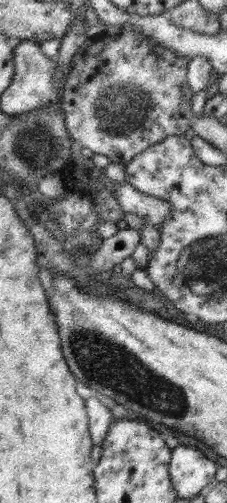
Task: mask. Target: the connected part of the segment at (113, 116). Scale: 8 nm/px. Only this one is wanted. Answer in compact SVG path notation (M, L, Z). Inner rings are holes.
M98 22L96 26L84 26L84 33L86 33L86 40L80 44L80 47L76 49L76 52L72 56L70 72L67 74L65 83L63 84L62 100L59 105L63 112L64 124L67 127L67 134L69 138L72 138L78 146L82 146L93 153L102 154L109 158L110 163L123 164L127 163L133 156L136 156L139 152L142 152L148 146L156 144L164 138L170 136L181 136L184 135L187 130L190 121L196 118L197 115L192 113L190 110L190 97L191 90L188 84L186 84L186 70L188 59L182 58L175 52L162 48L154 43L150 38L142 36L138 30L130 28L130 26L108 26L104 22Z

